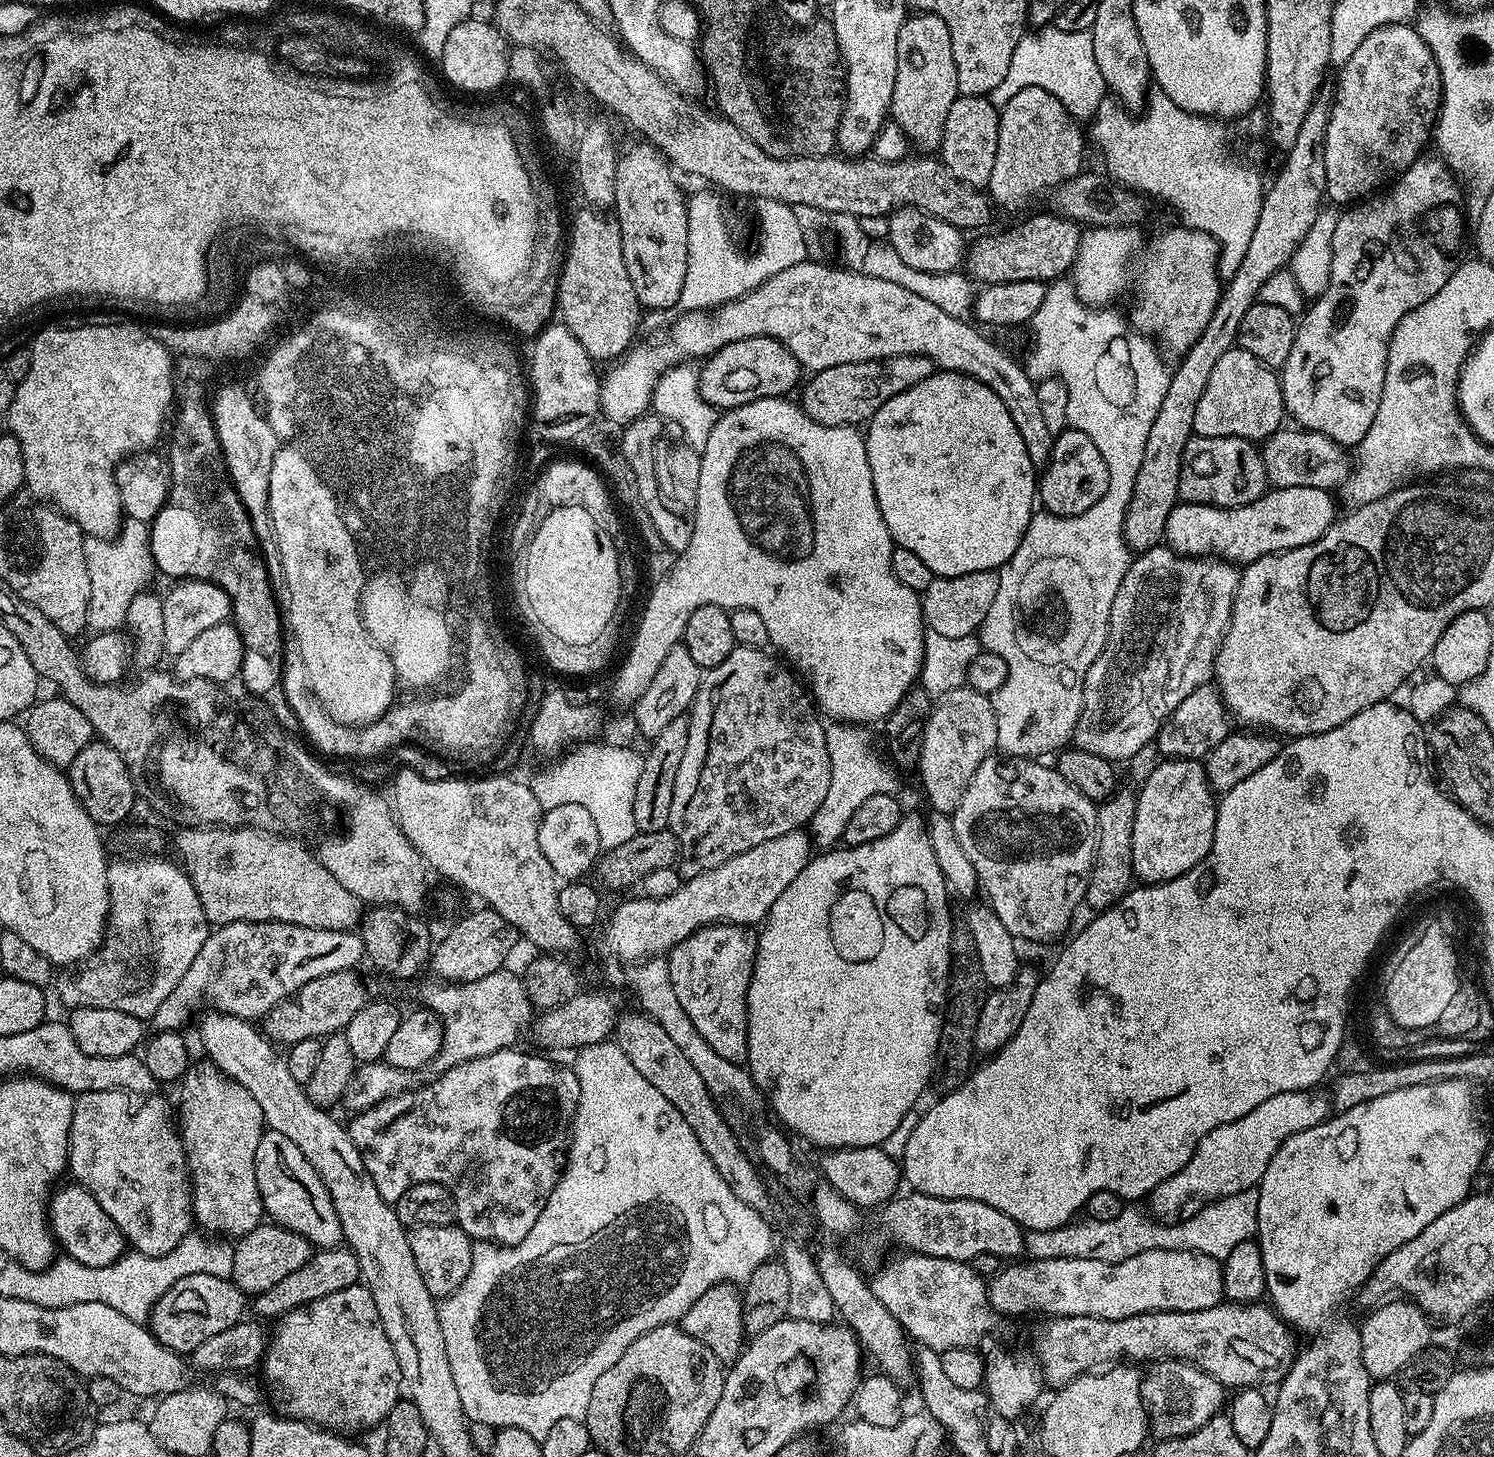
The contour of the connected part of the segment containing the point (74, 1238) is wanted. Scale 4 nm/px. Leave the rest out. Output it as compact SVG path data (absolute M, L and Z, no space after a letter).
M69 1182L65 1188L60 1186L53 1191L52 1198L48 1201L48 1223L63 1255L82 1262L82 1266L110 1266L125 1255L126 1241L122 1230L80 1184Z

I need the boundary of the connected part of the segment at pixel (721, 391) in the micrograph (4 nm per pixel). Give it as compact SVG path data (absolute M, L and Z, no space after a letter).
M765 336L730 342L707 357L703 364L704 368L699 369L700 397L717 410L737 408L762 398L787 397L788 391L801 383L798 358L782 342Z

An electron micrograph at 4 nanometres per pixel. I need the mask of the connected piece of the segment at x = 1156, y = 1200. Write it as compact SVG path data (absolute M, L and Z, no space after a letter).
M1320 1090L1283 1092L1274 1094L1274 1098L1266 1098L1266 1102L1254 1106L1250 1114L1242 1114L1242 1118L1234 1118L1234 1122L1226 1122L1210 1130L1210 1134L1198 1142L1190 1162L1186 1162L1178 1174L1166 1178L1166 1182L1158 1182L1158 1186L1148 1193L1148 1215L1160 1224L1180 1224L1218 1200L1239 1192L1253 1191L1259 1185L1262 1174L1266 1174L1270 1158L1278 1154L1278 1146L1282 1146L1286 1138L1318 1126L1329 1115L1329 1097L1325 1093L1323 1096Z

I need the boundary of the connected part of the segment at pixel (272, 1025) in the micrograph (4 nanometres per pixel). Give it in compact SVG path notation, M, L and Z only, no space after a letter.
M359 971L331 972L322 974L322 978L314 978L306 982L293 996L287 996L278 1006L269 1010L262 1021L262 1031L273 1044L291 1046L306 1038L320 1040L337 1035L369 1003L368 988L359 976Z

